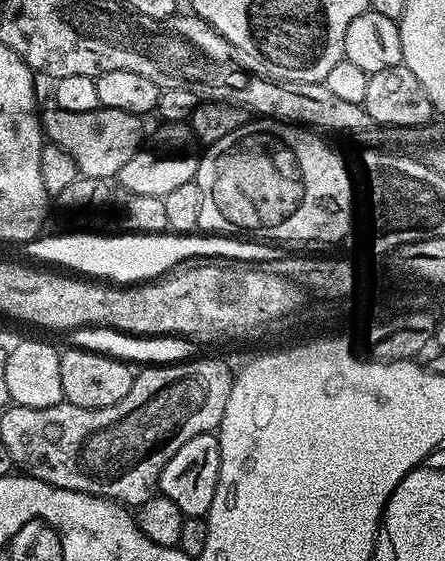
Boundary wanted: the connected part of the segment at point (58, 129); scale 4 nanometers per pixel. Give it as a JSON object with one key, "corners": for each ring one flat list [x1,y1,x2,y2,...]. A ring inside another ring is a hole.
{"corners":[[50,108,43,114,43,130,48,141,61,146,73,157,77,169,86,178,116,179,118,172,142,145,142,119,135,114,98,108,91,112,67,112]]}

